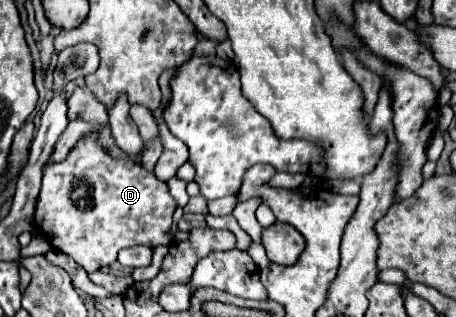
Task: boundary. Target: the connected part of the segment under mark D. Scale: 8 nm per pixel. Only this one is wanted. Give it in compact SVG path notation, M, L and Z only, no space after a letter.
M91 136L91 140L81 140L67 160L45 168L35 228L53 248L71 256L91 274L111 266L123 248L169 244L173 212L175 200L165 182L159 182L141 164L113 160Z

